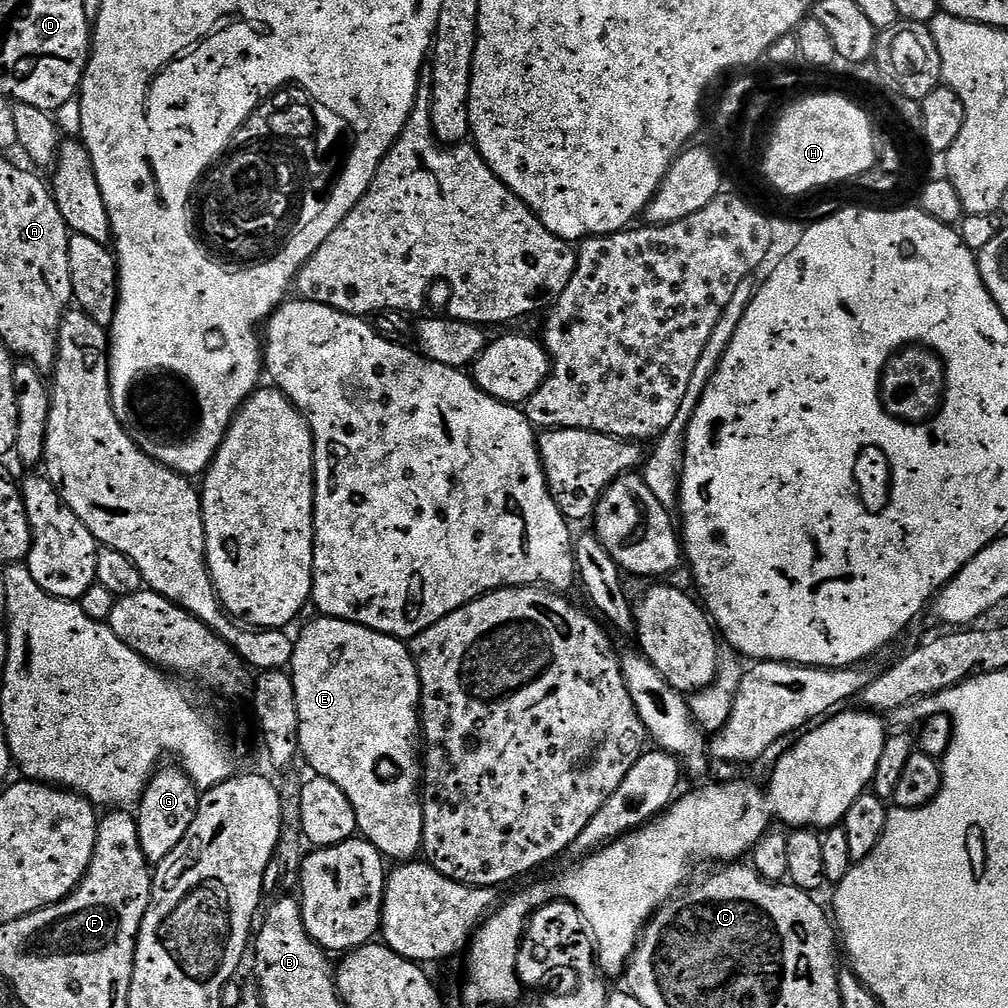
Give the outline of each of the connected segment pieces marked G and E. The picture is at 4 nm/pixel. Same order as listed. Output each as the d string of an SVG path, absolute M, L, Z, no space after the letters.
M157 767L156 771L152 773L152 778L144 787L144 792L141 794L138 807L134 812L142 854L152 866L163 862L166 854L170 854L170 850L174 850L174 846L178 846L178 842L182 842L182 838L186 838L186 834L190 830L190 822L194 822L194 814L198 814L202 795L201 789L196 787L183 767L164 767Z
M316 618L309 628L304 628L300 636L295 637L296 649L292 655L290 671L294 682L294 694L298 698L298 722L300 723L300 750L299 755L305 760L316 776L326 778L338 786L350 798L356 815L356 826L359 835L369 840L385 858L392 862L411 861L421 851L424 839L422 826L424 825L424 805L422 803L422 748L418 741L422 736L420 723L420 679L416 662L412 659L409 645L403 639L387 636L381 632L370 630L361 624L351 624L345 620L331 618Z

